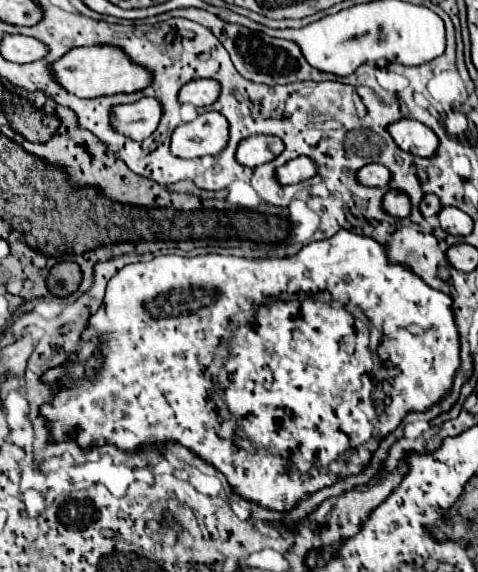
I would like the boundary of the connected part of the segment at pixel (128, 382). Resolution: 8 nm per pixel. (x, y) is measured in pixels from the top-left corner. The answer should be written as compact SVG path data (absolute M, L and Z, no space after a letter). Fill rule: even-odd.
M346 229L330 239L302 247L292 257L244 259L208 253L196 257L160 255L152 261L130 263L108 281L102 307L88 319L82 331L82 345L86 343L92 343L102 355L102 365L92 377L74 379L72 367L78 363L78 355L70 355L64 365L52 367L40 377L42 383L54 389L52 401L40 405L40 415L46 419L50 431L50 443L74 441L82 451L110 443L124 449L124 453L180 443L216 467L228 479L232 491L243 499L280 513L292 511L304 497L334 485L340 477L364 471L372 461L378 441L392 433L404 415L412 411L424 413L450 395L454 373L460 367L460 335L454 323L452 297L432 289L406 265L390 263L384 243ZM326 291L332 293L332 301L320 299ZM342 301L362 307L370 323L386 333L380 353L392 375L388 383L374 385L370 377L374 369L370 327L366 321L354 317ZM238 311L254 313L250 323L234 329L230 319ZM220 339L230 339L230 349L226 363L220 367L216 391L224 399L228 415L242 427L236 431L236 441L218 437L220 415L208 399L214 387L210 377L204 375L204 367L212 361L212 349Z

